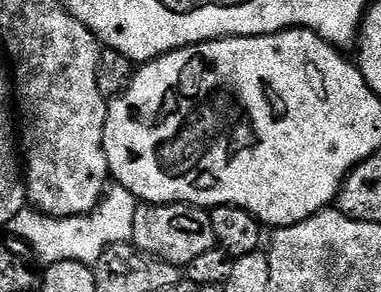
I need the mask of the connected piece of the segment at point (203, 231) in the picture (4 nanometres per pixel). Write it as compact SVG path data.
M142 202L135 209L135 229L131 242L140 251L182 269L191 261L195 261L195 257L200 257L217 246L209 211L204 207L193 207L190 203Z

